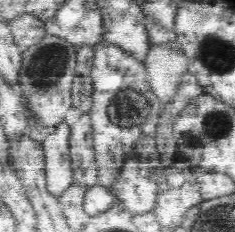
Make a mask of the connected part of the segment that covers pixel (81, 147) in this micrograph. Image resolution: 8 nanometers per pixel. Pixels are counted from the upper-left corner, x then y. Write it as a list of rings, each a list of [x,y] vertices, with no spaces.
[[[79,114],[75,116],[81,116],[75,124],[73,124],[73,136],[71,136],[71,160],[73,160],[73,184],[79,186],[95,186],[97,185],[97,169],[96,169],[96,156],[94,151],[93,136],[91,136],[91,124],[92,120],[89,120],[89,116],[85,114]]]

